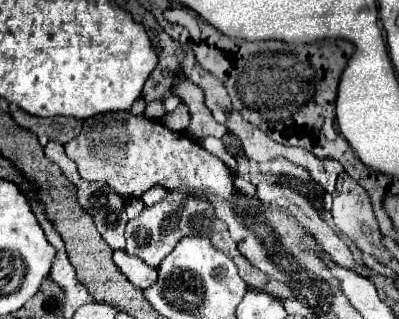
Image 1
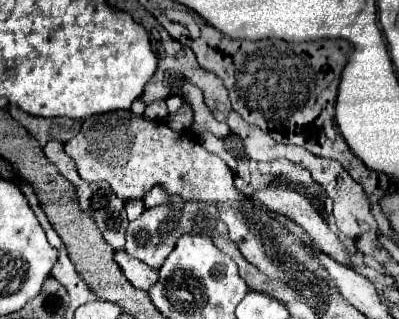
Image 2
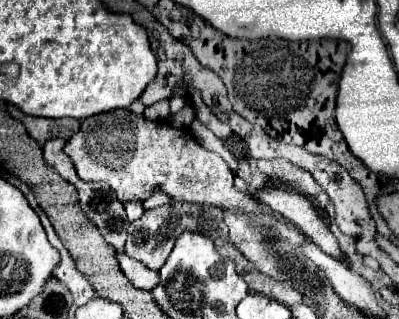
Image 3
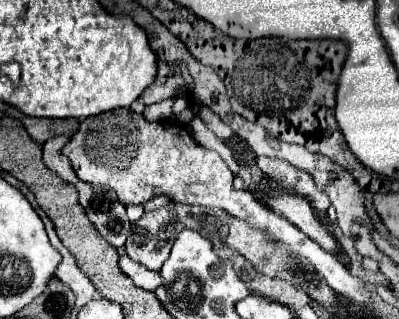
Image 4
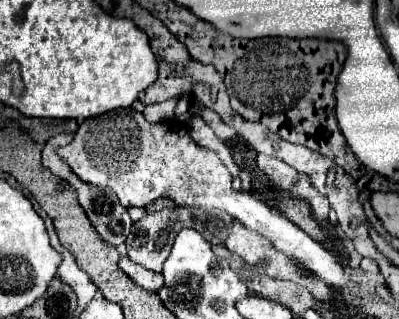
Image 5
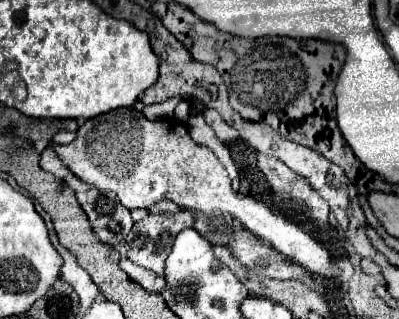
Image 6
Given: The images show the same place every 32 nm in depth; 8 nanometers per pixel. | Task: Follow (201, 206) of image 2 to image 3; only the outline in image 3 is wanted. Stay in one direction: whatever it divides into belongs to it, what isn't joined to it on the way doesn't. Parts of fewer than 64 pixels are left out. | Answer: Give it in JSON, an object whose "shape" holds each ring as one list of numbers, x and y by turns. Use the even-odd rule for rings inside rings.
{"shape":[[172,202,168,206,160,206,154,210,146,210,140,220,132,222,128,228,128,240,126,240,126,254,144,266,152,270,160,270,176,242,176,238,184,230,202,230,204,236,208,238,226,238,228,228,222,220,222,210,220,208,210,208,210,206,200,206,200,204,188,204,188,202]]}

